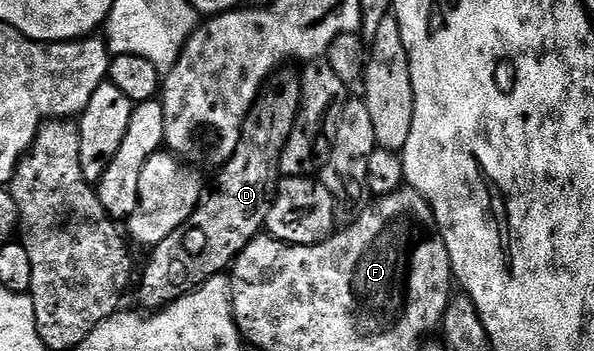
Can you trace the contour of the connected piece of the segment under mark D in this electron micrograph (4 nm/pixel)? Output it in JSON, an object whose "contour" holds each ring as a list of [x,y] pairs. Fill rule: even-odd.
{"contour":[[[280,70],[259,90],[255,103],[245,117],[245,125],[241,129],[241,141],[237,141],[237,149],[231,160],[218,172],[219,180],[215,183],[215,192],[212,195],[210,192],[195,208],[195,212],[177,229],[173,229],[169,237],[165,237],[165,241],[150,248],[148,255],[151,256],[143,267],[143,280],[139,283],[140,308],[153,312],[160,307],[167,307],[173,301],[205,285],[214,275],[224,274],[245,249],[245,245],[249,245],[249,241],[256,239],[266,228],[267,214],[281,182],[279,174],[281,149],[285,149],[285,141],[289,141],[289,133],[293,133],[293,125],[297,121],[303,96],[299,75],[287,70]]]}

